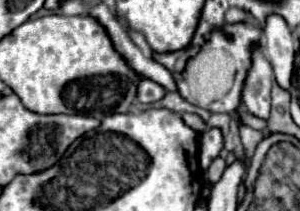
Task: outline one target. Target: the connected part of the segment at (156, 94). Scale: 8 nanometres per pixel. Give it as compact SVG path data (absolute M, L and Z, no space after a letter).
M143 77L143 83L139 85L139 101L141 103L155 103L155 101L161 101L163 97L165 97L165 89L159 87L155 81Z

